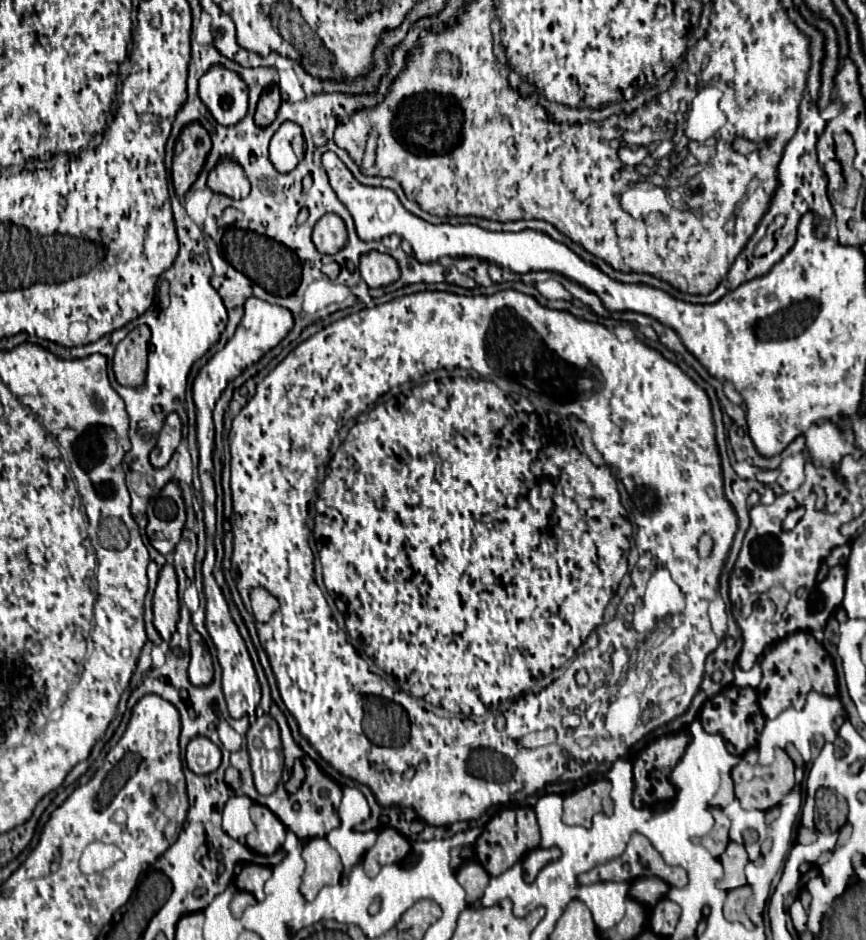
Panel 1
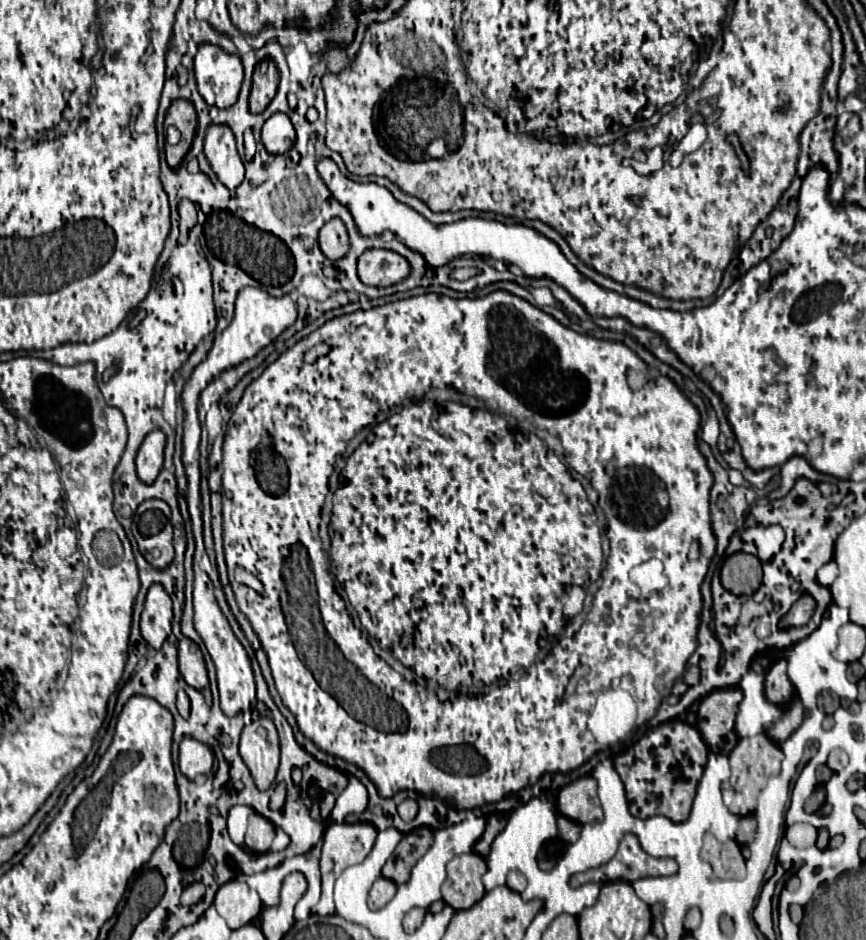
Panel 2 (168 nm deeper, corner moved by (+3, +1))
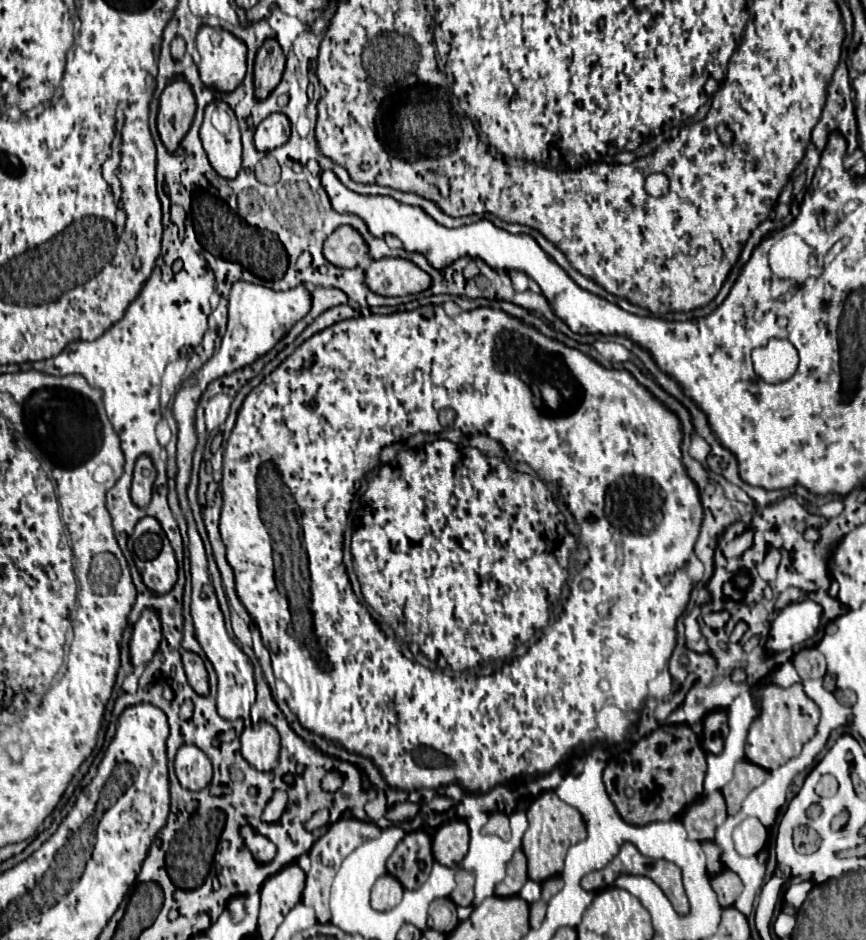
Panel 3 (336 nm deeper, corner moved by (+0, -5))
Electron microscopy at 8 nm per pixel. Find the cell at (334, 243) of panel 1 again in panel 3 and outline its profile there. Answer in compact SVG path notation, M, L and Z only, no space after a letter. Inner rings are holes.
M350 226L336 228L324 242L324 258L338 266L338 268L354 268L358 266L368 248L364 244L364 238Z

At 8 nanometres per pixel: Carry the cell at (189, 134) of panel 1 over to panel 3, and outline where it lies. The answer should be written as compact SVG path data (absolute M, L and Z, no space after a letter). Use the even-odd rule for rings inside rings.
M174 78L160 96L158 112L158 132L168 152L176 152L180 140L188 134L194 112L196 100L192 88L182 78Z

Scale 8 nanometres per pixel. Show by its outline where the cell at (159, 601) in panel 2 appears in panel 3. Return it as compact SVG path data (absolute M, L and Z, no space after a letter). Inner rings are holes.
M144 608L140 620L134 624L134 634L130 640L130 654L132 654L132 664L142 670L148 660L152 660L152 652L160 646L160 616L152 612L152 608Z

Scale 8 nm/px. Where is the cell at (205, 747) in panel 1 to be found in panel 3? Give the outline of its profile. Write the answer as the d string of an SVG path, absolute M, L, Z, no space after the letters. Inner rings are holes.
M184 744L176 754L174 766L180 784L188 790L202 790L212 782L212 762L196 746Z

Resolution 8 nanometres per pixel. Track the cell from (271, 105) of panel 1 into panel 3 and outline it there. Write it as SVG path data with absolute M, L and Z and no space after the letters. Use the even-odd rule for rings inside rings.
M266 40L264 46L258 50L254 64L254 88L258 100L266 100L270 92L280 84L284 74L284 64L286 56L278 40Z

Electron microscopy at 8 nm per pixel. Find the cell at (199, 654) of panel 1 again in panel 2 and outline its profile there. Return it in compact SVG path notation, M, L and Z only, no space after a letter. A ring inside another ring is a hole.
M181 638L179 642L179 670L185 682L195 690L205 690L209 686L203 654L199 646L189 638Z

